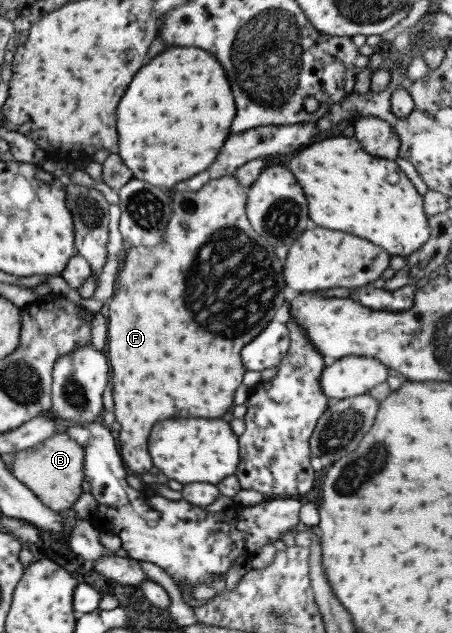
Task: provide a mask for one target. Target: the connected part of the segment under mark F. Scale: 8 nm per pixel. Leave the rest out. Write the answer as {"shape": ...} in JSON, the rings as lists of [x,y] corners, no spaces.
{"shape":[[[223,175],[219,178],[207,181],[197,192],[171,191],[172,214],[165,225],[161,240],[155,246],[126,246],[121,258],[121,268],[116,273],[119,287],[113,290],[112,297],[105,302],[104,315],[106,318],[106,338],[107,352],[104,352],[109,365],[111,366],[111,384],[115,384],[115,394],[113,385],[111,386],[111,396],[113,401],[114,420],[120,424],[120,430],[115,433],[118,453],[127,468],[128,473],[140,475],[146,473],[151,468],[151,460],[145,448],[145,440],[149,434],[149,428],[157,420],[165,418],[187,418],[187,416],[223,416],[229,406],[233,404],[233,392],[241,384],[243,376],[243,366],[239,360],[239,350],[245,346],[265,324],[273,318],[275,310],[283,304],[283,276],[281,276],[281,260],[275,258],[273,248],[267,244],[248,224],[245,215],[245,201],[247,199],[245,190],[234,175]]]}

